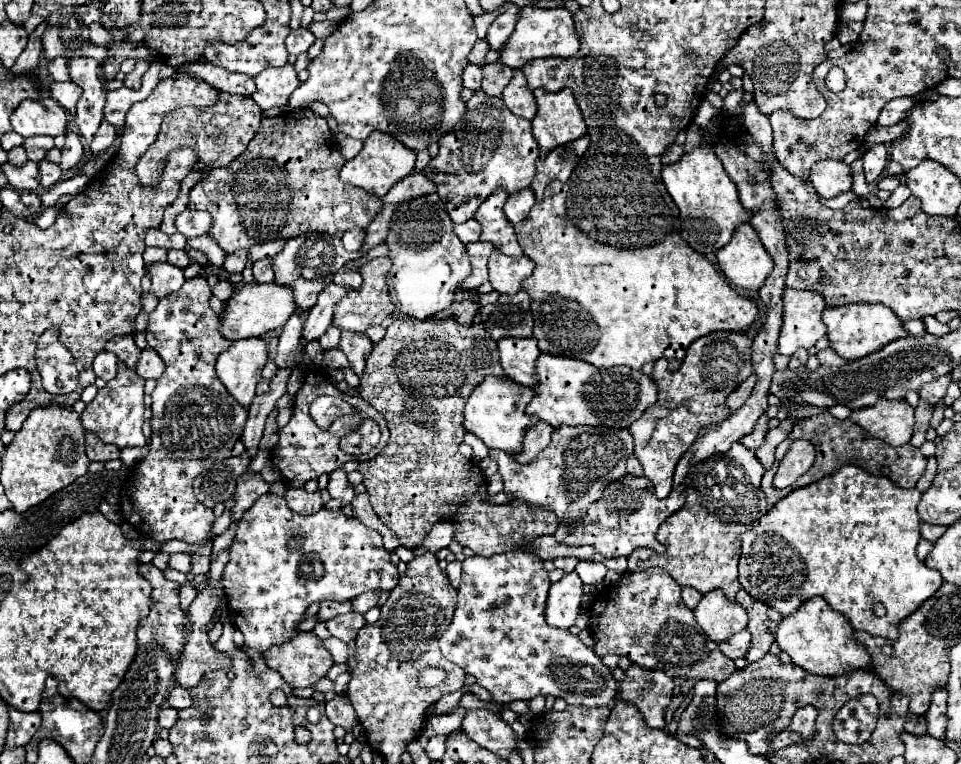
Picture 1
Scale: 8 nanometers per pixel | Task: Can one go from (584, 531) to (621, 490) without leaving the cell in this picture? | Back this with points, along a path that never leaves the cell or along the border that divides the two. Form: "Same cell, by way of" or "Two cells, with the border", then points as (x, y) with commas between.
Same cell, by way of (602, 530), (601, 509)

